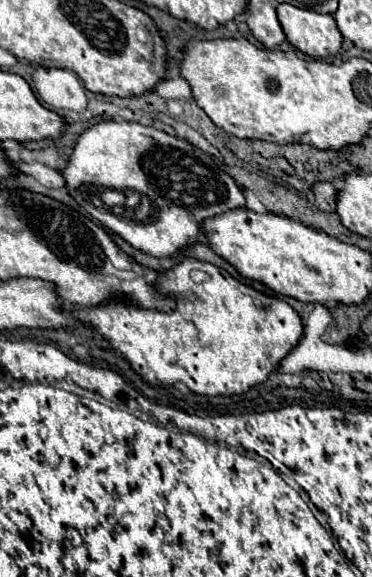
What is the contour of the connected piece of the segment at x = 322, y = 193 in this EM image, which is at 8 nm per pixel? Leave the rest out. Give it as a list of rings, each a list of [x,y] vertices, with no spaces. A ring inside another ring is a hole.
[[[317,183],[313,185],[313,193],[315,193],[315,205],[321,211],[335,211],[337,207],[337,189],[331,183]]]

